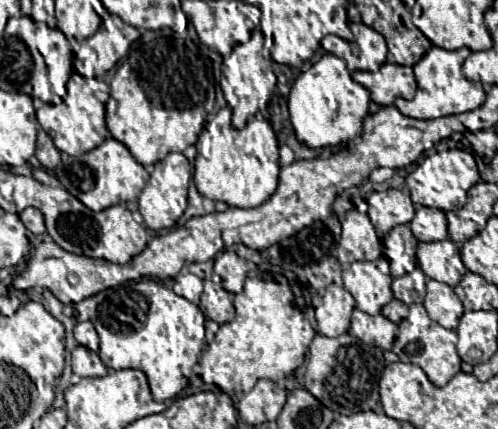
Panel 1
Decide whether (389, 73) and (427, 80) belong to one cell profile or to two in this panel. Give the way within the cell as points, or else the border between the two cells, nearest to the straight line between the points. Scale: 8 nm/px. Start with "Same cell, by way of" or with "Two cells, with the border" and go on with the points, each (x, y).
Two cells, with the border (393, 105), (396, 101), (396, 98), (400, 97), (405, 98), (406, 100), (411, 100), (416, 95), (418, 83), (413, 71), (413, 67)

